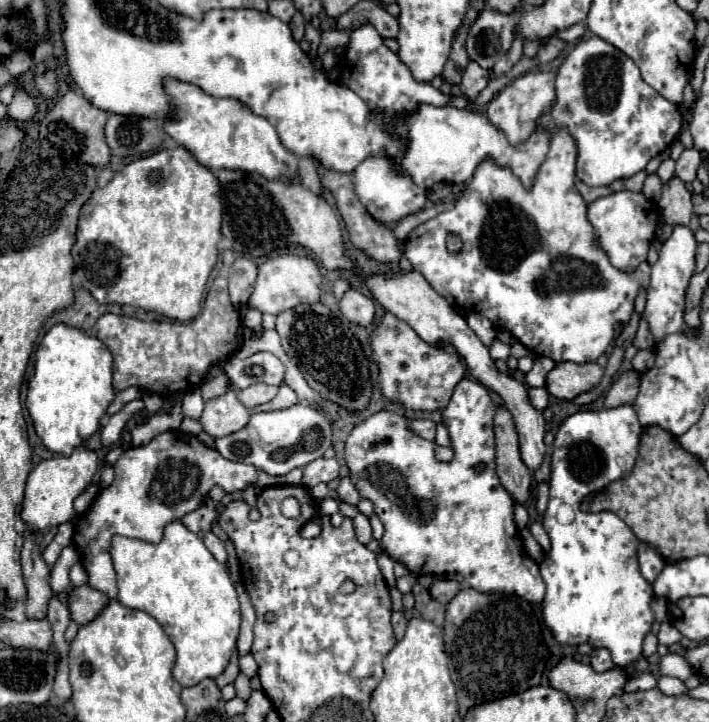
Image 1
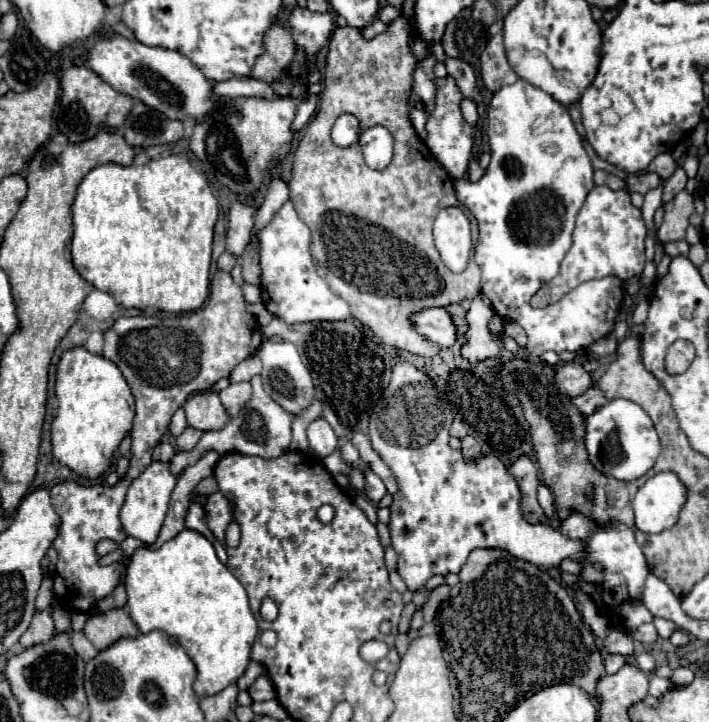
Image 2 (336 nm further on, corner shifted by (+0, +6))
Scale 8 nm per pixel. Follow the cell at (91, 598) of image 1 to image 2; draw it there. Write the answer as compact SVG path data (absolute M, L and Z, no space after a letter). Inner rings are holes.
M113 608L103 614L93 614L85 622L83 632L97 650L103 650L107 644L113 644L123 636L137 636L139 628L125 608Z

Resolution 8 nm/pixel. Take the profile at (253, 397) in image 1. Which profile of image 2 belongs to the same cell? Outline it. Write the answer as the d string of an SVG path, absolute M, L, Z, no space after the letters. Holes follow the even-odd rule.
M249 382L229 384L225 390L219 392L219 396L221 396L221 402L223 402L227 414L233 418L251 400L251 384Z

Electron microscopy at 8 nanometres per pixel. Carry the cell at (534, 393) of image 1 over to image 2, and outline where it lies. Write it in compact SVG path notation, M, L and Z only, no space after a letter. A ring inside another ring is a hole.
M565 362L555 372L555 386L569 396L579 396L591 388L591 376L579 362Z

